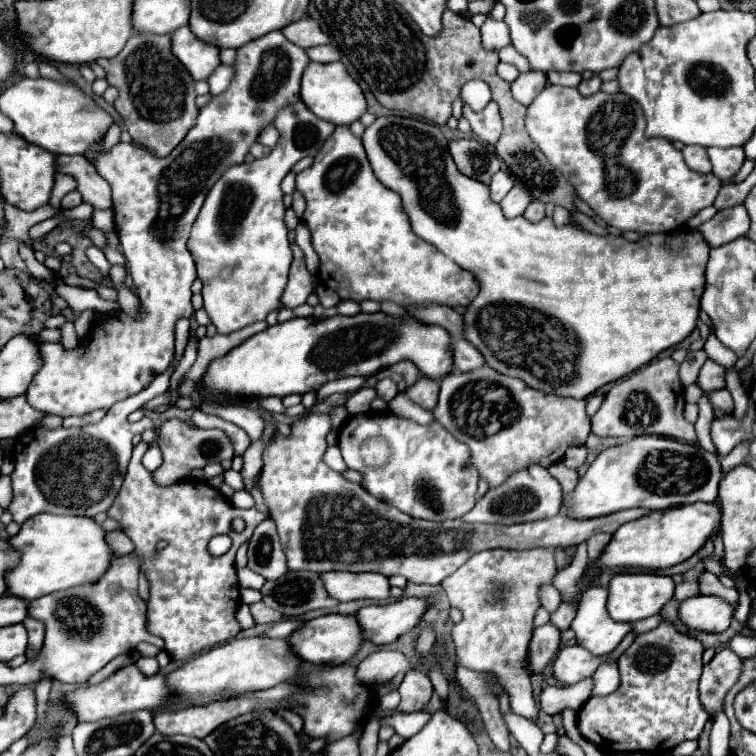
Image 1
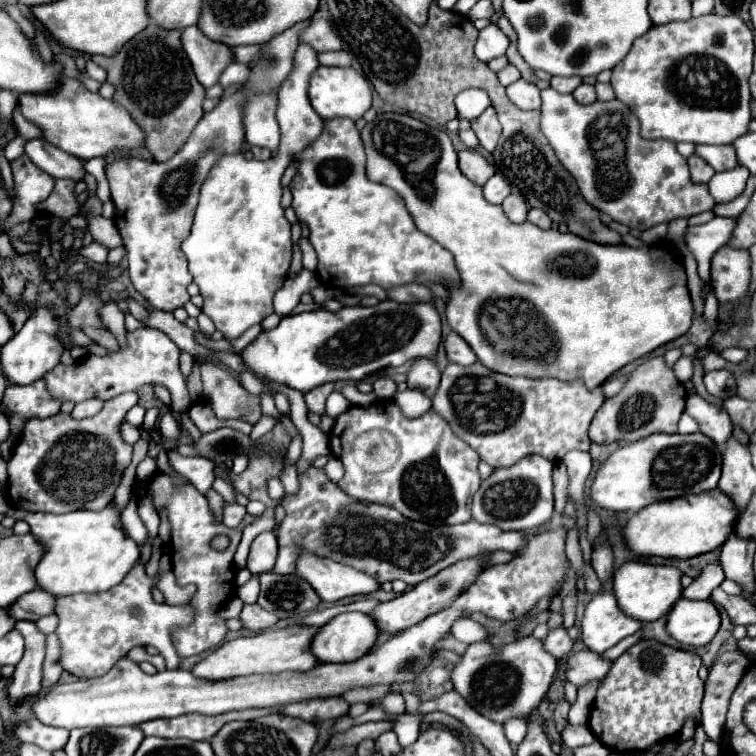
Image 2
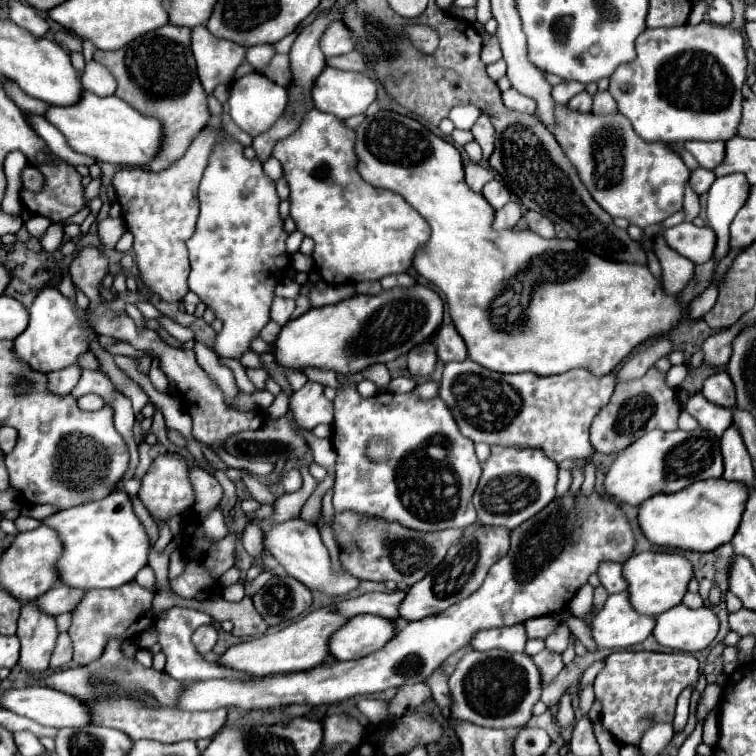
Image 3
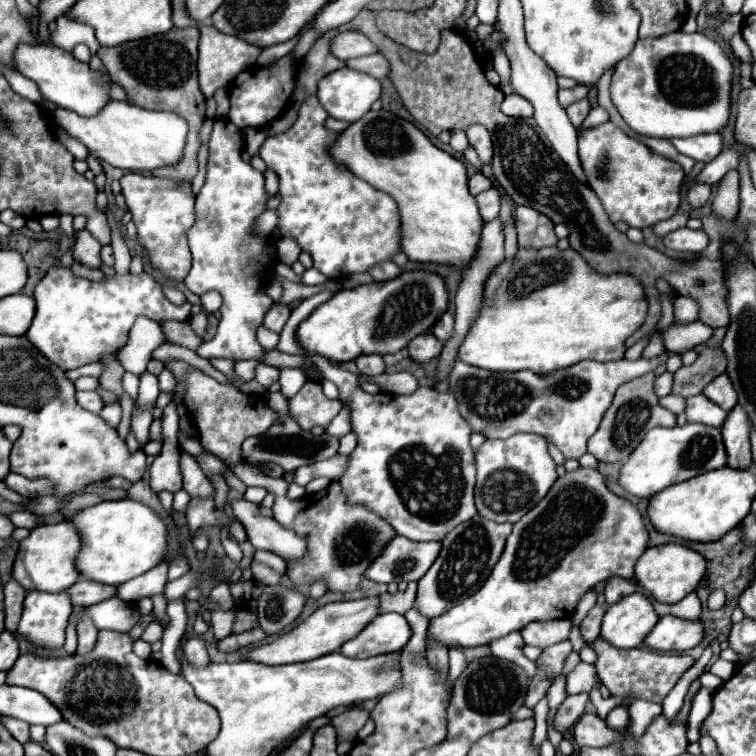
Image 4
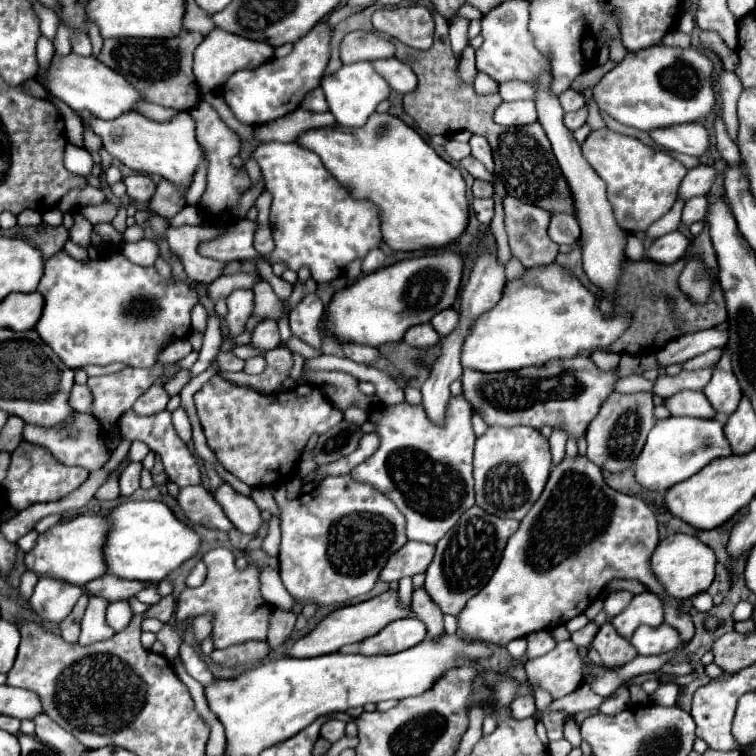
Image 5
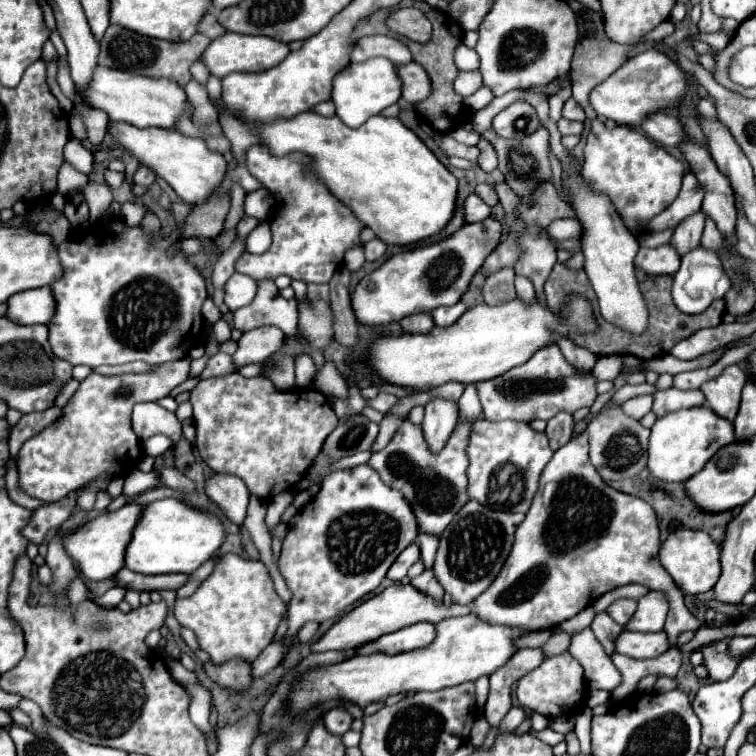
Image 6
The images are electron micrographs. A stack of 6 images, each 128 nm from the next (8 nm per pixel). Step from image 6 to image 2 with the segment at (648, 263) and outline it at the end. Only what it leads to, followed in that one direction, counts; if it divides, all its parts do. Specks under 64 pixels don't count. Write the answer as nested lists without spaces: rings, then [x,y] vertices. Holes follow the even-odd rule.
[[[716,216],[708,224],[702,226],[688,226],[684,232],[684,244],[692,252],[692,256],[698,262],[698,274],[706,282],[704,294],[708,294],[708,280],[710,280],[710,260],[714,252],[726,244],[728,236],[732,236],[734,218],[722,218]]]

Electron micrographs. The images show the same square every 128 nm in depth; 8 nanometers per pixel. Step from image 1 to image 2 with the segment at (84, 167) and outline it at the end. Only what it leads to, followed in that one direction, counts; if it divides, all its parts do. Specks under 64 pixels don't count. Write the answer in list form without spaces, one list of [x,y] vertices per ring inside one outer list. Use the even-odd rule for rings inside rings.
[[[28,140],[24,144],[24,152],[38,168],[42,168],[52,178],[82,180],[86,174],[82,162],[76,156],[66,154],[64,150],[48,144],[46,140]]]

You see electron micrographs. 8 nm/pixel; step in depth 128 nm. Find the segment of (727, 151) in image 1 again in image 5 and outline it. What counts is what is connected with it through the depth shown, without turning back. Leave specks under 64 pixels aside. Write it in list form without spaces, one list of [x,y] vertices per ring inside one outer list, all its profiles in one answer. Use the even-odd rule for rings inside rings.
[[[682,124],[676,128],[656,128],[650,132],[650,138],[664,150],[702,156],[710,150],[710,136],[706,128],[696,124]]]

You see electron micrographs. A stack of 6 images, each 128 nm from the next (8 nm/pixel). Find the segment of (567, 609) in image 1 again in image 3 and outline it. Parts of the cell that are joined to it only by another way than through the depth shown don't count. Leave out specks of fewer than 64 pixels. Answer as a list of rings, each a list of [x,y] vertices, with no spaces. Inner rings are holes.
[[[544,650],[544,652],[536,654],[532,660],[538,664],[540,676],[544,676],[544,686],[550,684],[560,674],[560,670],[564,668],[562,656],[560,654],[552,654],[550,650]]]

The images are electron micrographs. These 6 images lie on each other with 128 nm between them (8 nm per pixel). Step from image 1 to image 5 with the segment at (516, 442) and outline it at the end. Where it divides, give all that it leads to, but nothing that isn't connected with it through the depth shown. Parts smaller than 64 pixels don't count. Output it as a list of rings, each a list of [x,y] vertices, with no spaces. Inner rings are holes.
[[[712,328],[712,330],[702,330],[694,334],[684,334],[672,342],[668,342],[662,350],[656,352],[656,358],[662,366],[670,364],[680,364],[686,362],[698,354],[704,354],[712,348],[724,348],[728,344],[730,332]],[[592,358],[550,360],[542,368],[520,368],[516,372],[482,374],[476,370],[462,372],[464,398],[484,418],[488,426],[562,426],[568,436],[580,438],[598,414],[602,402],[612,394],[618,380],[616,370],[602,372]]]

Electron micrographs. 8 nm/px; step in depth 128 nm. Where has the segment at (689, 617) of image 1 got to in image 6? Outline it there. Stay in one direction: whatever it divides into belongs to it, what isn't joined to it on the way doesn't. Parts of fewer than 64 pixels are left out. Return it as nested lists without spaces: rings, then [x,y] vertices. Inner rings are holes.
[[[622,630],[616,638],[616,652],[630,658],[656,658],[668,650],[666,632],[632,632]]]

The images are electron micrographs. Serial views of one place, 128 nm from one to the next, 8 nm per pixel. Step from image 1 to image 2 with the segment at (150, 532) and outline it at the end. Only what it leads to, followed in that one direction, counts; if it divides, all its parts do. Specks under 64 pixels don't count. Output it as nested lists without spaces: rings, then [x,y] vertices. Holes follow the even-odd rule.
[[[157,471],[148,482],[148,490],[152,494],[154,508],[156,510],[166,510],[166,516],[170,520],[170,526],[172,526],[170,554],[172,554],[172,572],[176,576],[176,584],[178,586],[188,586],[188,584],[196,586],[196,594],[190,602],[190,606],[196,608],[196,620],[188,628],[176,630],[174,646],[176,646],[178,654],[184,656],[184,658],[194,656],[194,654],[202,654],[206,650],[216,648],[228,632],[224,620],[218,618],[216,612],[228,600],[232,600],[234,594],[236,594],[236,584],[234,584],[236,570],[232,568],[234,566],[234,552],[236,552],[236,546],[240,542],[242,528],[246,524],[254,522],[256,516],[246,514],[244,522],[236,530],[226,528],[224,524],[214,524],[214,518],[212,518],[212,512],[208,508],[206,496],[200,494],[194,488],[194,484],[190,484],[190,482],[176,487],[172,478],[166,472]],[[276,476],[268,482],[268,494],[272,496],[272,500],[280,500],[284,496],[284,484],[282,484],[280,476]],[[220,534],[230,538],[230,544],[228,544],[226,550],[216,550],[216,548],[210,546],[212,538],[220,536]],[[212,556],[224,556],[224,562],[214,562]]]

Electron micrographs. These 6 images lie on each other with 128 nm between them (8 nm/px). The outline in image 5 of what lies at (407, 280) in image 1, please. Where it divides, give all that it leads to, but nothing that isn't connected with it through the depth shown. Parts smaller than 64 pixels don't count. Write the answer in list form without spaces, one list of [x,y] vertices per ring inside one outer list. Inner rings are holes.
[[[316,88],[314,92],[310,92],[310,94],[304,98],[302,108],[314,110],[314,112],[326,112],[326,110],[328,110],[328,104],[326,104],[326,98],[324,98],[322,88]],[[266,142],[252,152],[252,158],[262,170],[266,190],[272,194],[274,252],[260,256],[270,266],[284,264],[294,272],[306,266],[316,284],[326,284],[342,276],[352,260],[364,258],[370,248],[380,246],[378,210],[370,202],[354,200],[314,152],[300,148],[296,142]]]

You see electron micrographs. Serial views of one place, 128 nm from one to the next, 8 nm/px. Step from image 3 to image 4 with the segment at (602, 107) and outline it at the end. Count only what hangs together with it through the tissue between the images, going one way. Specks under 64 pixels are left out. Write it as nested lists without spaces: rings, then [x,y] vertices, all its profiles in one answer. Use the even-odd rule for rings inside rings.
[[[594,106],[594,108],[590,110],[590,114],[588,114],[588,118],[584,120],[584,124],[580,126],[580,130],[588,130],[588,128],[600,126],[600,124],[604,124],[604,122],[608,122],[608,112],[606,112],[604,108],[600,108],[600,106]]]

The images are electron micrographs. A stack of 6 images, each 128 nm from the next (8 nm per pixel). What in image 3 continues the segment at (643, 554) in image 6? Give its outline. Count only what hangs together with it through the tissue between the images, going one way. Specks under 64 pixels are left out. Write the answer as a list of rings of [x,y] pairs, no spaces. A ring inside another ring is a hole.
[[[568,490],[556,496],[548,508],[542,508],[532,520],[520,524],[510,532],[512,546],[508,554],[498,560],[484,584],[460,604],[452,604],[440,614],[418,622],[408,622],[382,650],[336,664],[320,664],[310,672],[294,672],[280,678],[260,678],[250,682],[206,680],[186,684],[178,700],[182,710],[216,710],[226,706],[240,708],[268,708],[276,704],[334,704],[362,694],[398,688],[402,684],[424,682],[450,654],[470,646],[470,640],[486,628],[514,626],[536,616],[558,614],[568,608],[574,594],[598,572],[602,562],[624,564],[634,552],[634,532],[624,510],[592,490],[588,496]]]

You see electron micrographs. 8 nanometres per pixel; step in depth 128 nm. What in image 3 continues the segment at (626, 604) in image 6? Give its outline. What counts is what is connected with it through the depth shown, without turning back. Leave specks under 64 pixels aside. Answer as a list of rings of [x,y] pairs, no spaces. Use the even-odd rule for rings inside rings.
[[[616,562],[600,564],[598,578],[608,594],[618,594],[618,592],[624,592],[628,588],[628,582],[622,576],[622,564],[616,564]]]

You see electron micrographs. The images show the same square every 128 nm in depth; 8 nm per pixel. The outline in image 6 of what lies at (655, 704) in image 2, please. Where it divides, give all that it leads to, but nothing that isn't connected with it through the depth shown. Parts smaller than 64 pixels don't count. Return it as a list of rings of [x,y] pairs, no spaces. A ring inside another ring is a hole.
[[[600,612],[600,614],[596,614],[596,618],[594,618],[594,622],[592,622],[590,628],[592,628],[596,640],[604,646],[604,650],[606,650],[608,654],[614,654],[614,640],[616,640],[616,636],[622,632],[622,626],[618,626],[618,624],[608,616],[608,612]]]

